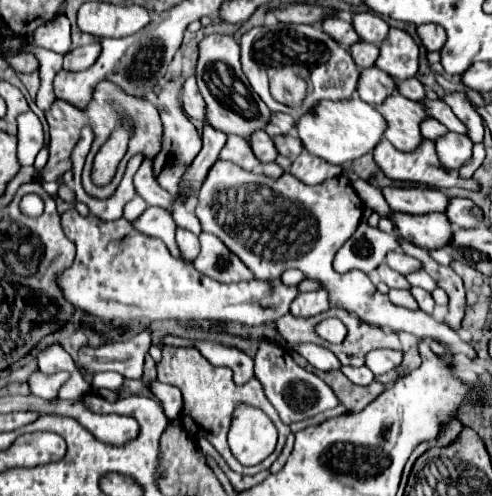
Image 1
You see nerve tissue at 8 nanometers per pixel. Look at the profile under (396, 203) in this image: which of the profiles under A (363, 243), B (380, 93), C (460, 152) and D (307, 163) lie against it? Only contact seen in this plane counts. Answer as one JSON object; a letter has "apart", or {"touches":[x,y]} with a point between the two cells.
{"A":"apart","B":"apart","C":"apart","D":"apart"}

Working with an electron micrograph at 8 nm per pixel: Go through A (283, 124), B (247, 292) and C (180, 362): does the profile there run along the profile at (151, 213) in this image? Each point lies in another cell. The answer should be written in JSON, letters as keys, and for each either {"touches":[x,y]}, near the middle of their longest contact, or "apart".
{"A":"apart","B":{"touches":[156,237]},"C":"apart"}

